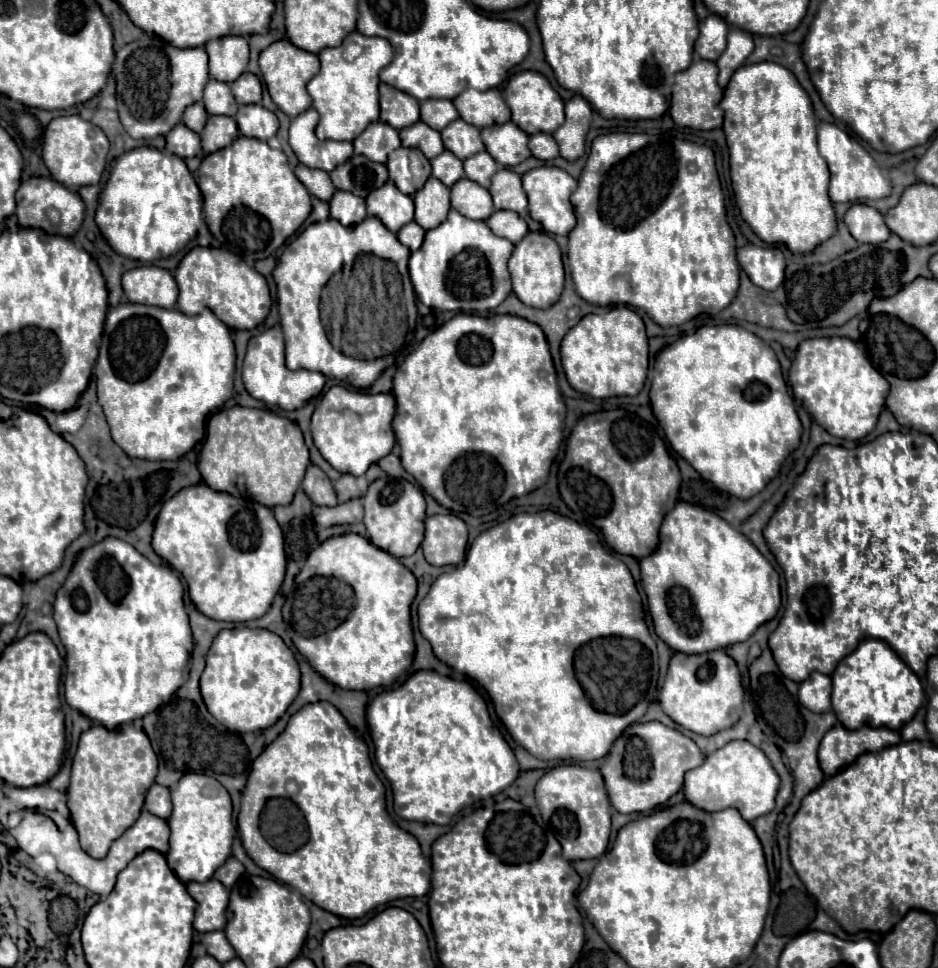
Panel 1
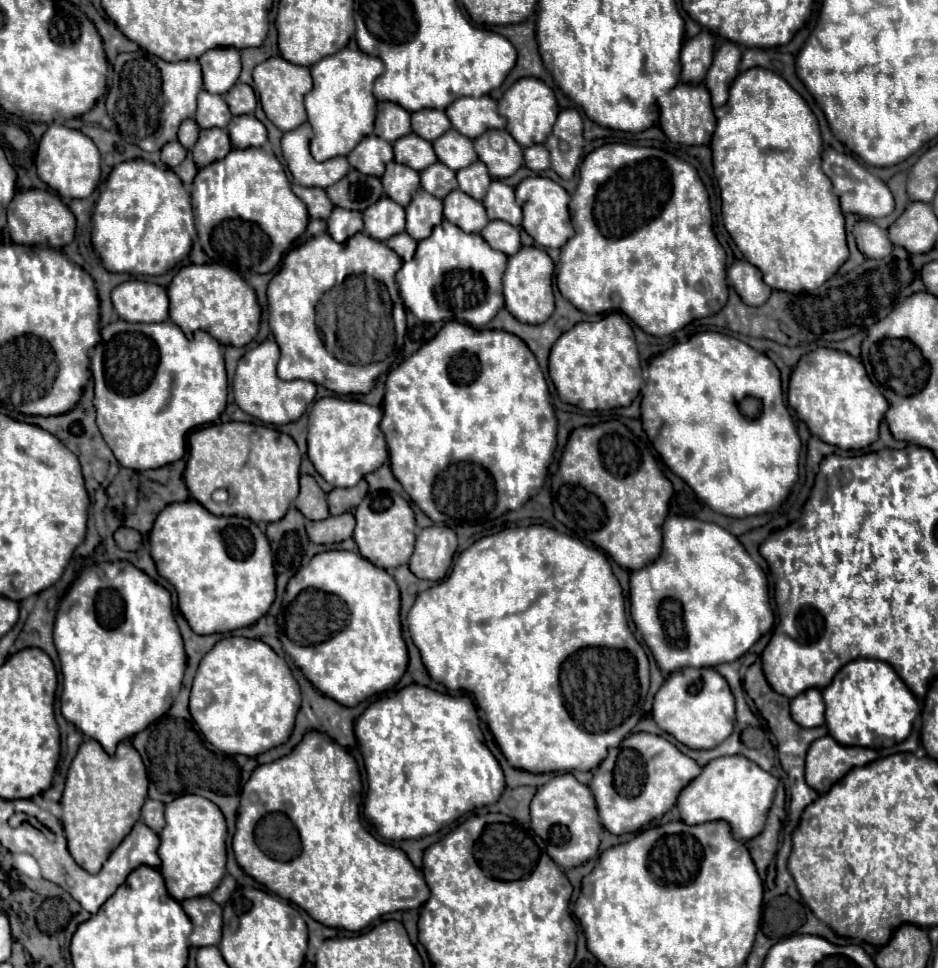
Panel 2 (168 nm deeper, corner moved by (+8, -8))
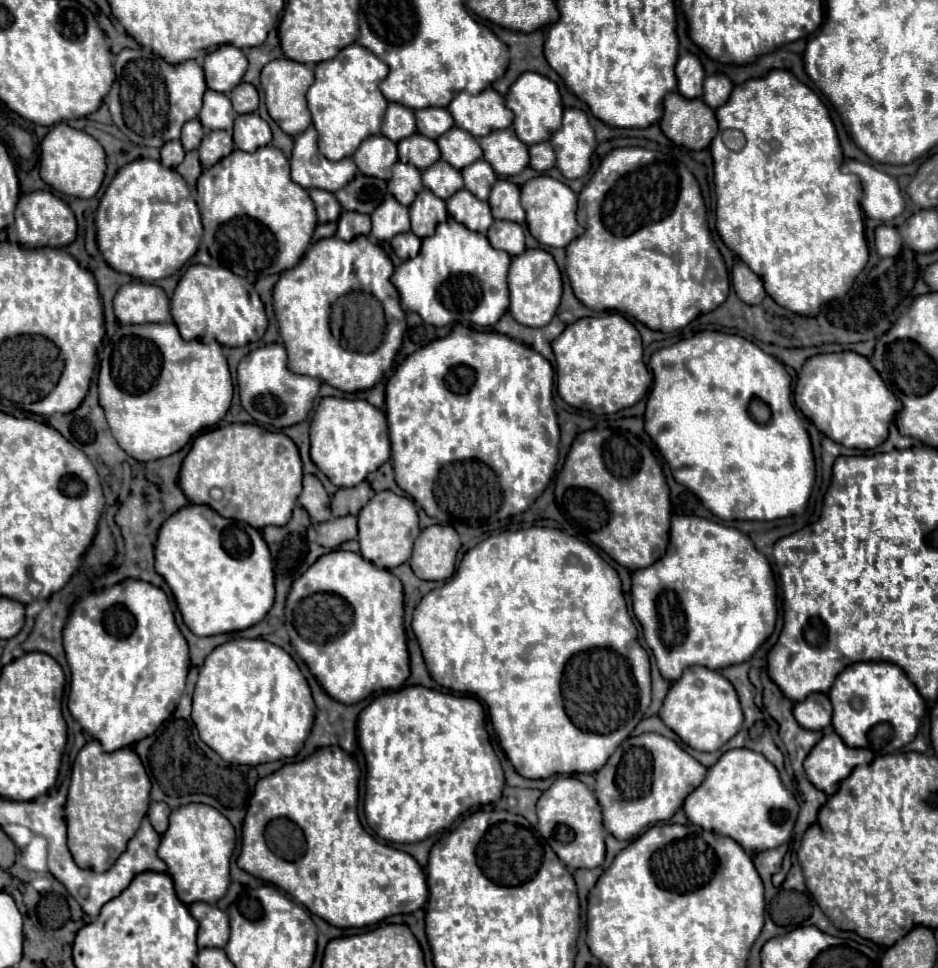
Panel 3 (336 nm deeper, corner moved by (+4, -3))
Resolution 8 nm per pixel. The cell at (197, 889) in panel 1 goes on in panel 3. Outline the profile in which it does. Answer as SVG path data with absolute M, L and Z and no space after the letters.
M192 903L188 909L198 921L198 947L226 947L230 937L228 915L210 903Z

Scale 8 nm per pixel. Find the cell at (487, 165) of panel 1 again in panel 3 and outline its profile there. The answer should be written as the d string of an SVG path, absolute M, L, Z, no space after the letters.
M484 159L462 169L462 177L464 177L466 189L472 191L472 195L476 195L482 201L488 199L490 189L496 183L496 173L492 171L492 167L488 167L488 163Z

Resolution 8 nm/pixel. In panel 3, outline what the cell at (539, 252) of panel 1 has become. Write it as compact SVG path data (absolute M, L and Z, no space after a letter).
M526 249L524 255L512 259L508 271L508 287L510 287L510 313L512 317L528 327L544 327L556 315L562 295L562 275L548 251L542 249Z

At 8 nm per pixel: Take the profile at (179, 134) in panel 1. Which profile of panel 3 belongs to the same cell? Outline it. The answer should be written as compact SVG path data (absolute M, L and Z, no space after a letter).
M180 141L166 143L160 149L160 153L162 153L162 165L164 167L176 167L176 165L180 165L182 159L184 159L184 155L186 155L186 151L184 151L184 147L182 147Z

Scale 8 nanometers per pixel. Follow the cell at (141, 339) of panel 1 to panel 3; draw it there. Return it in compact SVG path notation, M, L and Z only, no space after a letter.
M148 323L148 325L120 325L118 331L114 333L114 337L104 343L102 347L102 355L100 355L100 373L98 373L98 391L100 391L100 405L104 407L106 411L106 421L112 429L112 435L114 439L118 441L118 445L130 455L134 457L136 461L156 461L156 459L162 459L162 457L168 457L176 451L180 451L196 433L204 431L204 429L212 429L214 425L218 425L218 421L226 415L228 407L230 407L230 401L232 401L232 393L234 393L234 387L232 387L232 377L230 377L230 371L228 371L228 363L226 363L226 357L222 355L222 347L216 343L216 341L210 341L210 343L200 343L196 339L192 341L184 341L178 333L178 327L174 323Z

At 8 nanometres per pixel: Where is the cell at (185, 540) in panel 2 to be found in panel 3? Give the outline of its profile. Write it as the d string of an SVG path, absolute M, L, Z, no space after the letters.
M186 505L164 521L156 541L156 571L170 585L182 619L194 635L244 631L260 623L274 605L274 569L260 531L242 521L224 519L204 505Z

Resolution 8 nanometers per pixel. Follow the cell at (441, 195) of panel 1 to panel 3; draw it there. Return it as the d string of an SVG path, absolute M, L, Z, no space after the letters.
M424 189L416 197L416 201L410 205L410 221L412 221L412 233L420 239L434 233L436 225L446 221L446 203L442 199L436 199L432 191Z

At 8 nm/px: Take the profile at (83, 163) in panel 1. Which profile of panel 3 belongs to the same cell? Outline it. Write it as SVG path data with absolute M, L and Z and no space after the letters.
M66 123L54 125L40 143L40 177L52 189L64 195L90 199L102 185L106 173L106 155L102 145L84 131L72 129Z

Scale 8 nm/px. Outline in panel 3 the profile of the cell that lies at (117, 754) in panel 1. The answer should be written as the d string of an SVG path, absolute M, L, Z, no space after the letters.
M88 741L74 761L66 803L68 849L76 865L96 873L108 871L138 831L140 821L148 811L148 797L150 779L140 757L132 749L124 747L106 753L98 741Z

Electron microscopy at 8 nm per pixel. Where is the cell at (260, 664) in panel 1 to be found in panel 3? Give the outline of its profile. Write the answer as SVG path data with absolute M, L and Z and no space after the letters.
M232 639L204 661L192 705L200 739L224 761L260 765L296 757L312 731L314 699L294 659L264 639Z

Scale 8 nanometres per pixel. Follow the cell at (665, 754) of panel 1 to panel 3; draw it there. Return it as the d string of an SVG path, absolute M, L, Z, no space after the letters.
M642 733L626 739L596 773L594 795L604 813L604 829L620 841L638 837L650 825L668 821L704 777L706 767L664 735Z

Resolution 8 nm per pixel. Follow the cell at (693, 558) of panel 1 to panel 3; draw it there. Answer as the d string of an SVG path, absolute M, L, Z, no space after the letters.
M673 515L671 518L670 528L670 545L668 545L668 551L662 559L658 559L652 567L648 569L640 569L640 571L634 571L632 573L632 609L634 609L634 615L636 619L640 621L642 625L642 631L644 631L644 641L646 645L652 649L654 657L656 657L656 663L658 663L658 669L660 669L660 675L666 679L666 681L676 681L680 679L682 671L686 667L692 667L692 665L704 665L712 671L722 671L724 667L730 667L730 665L740 665L740 663L746 663L752 659L752 655L758 651L758 647L772 635L774 631L774 625L776 625L776 583L774 583L774 575L772 575L772 569L770 569L770 563L768 559L758 553L752 545L752 539L748 535L744 535L742 531L734 529L734 527L726 527L726 525L720 525L720 523L714 523L714 521L708 519L702 519L702 517L696 517L696 515Z

